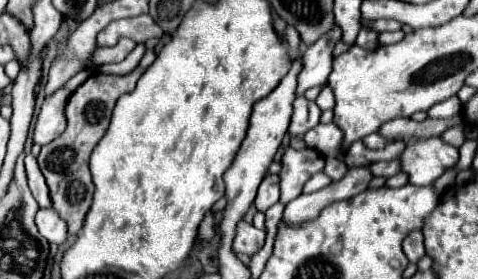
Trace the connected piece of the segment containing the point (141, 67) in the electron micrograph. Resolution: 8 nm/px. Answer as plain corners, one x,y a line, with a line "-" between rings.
147,51
141,59
141,63
137,65
135,71
131,71
129,75
91,75
67,101
65,111
67,111
67,129
61,137
57,137
55,141
47,143
41,147
41,153
37,157
39,161
39,169
49,185
51,191
51,203
53,209
65,219
65,223
69,225
69,233
75,235
81,231
85,215
91,207
91,199
93,199
93,191
95,185
91,181
91,171
89,171
89,157
91,151
95,149
95,145
101,141
101,137
105,135
109,121
111,121
111,111
119,99
119,95
129,93
135,89
139,77
145,73
145,69
155,61
155,53

